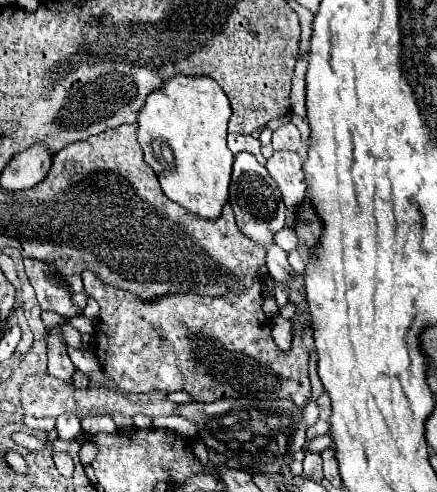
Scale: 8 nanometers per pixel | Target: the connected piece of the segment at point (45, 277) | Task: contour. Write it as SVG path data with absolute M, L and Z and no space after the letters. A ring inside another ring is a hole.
M26 257L24 267L42 309L54 309L64 319L70 319L80 313L80 309L72 303L72 293L66 283L58 283L58 273L52 269L52 265Z

